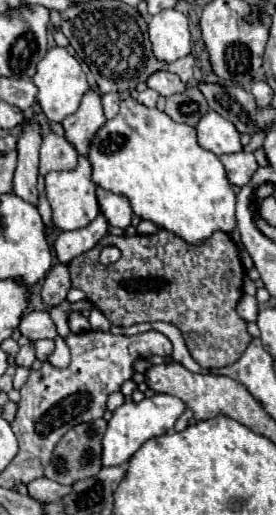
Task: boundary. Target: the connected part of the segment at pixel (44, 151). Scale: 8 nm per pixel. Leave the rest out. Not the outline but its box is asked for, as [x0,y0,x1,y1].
[40,133,78,175]

